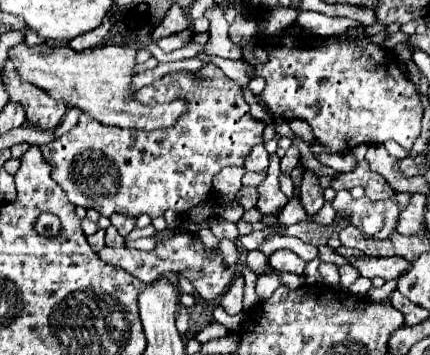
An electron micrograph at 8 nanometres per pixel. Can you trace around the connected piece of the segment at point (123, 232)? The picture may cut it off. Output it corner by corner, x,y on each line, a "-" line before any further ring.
112,214
110,222
112,222
112,226
116,226
120,236
128,236
134,230
134,226
136,226
136,218
122,216
122,214

